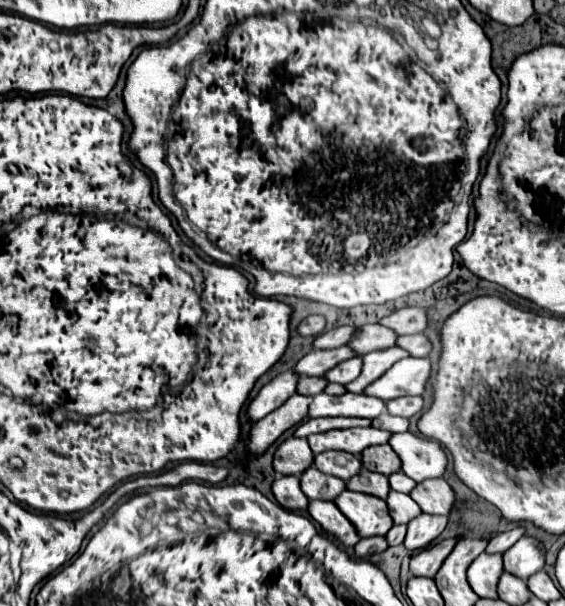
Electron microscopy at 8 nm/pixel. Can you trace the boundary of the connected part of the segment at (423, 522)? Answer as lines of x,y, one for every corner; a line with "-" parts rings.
418,515
416,519
412,519
408,523
408,533
404,539
406,549
416,551
416,549
424,549
428,547
434,539
438,539
442,535
442,531
448,525
448,517
442,515

